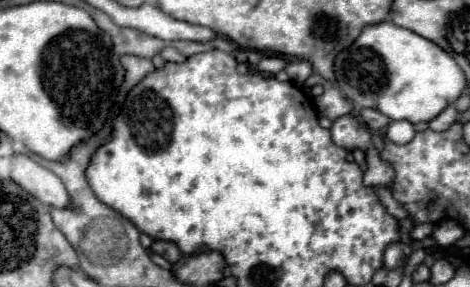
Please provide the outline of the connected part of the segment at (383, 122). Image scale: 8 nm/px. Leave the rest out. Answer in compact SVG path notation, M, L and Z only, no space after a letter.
M361 109L359 117L371 131L381 131L391 123L391 119L387 115L383 115L381 111L377 111L377 109Z

